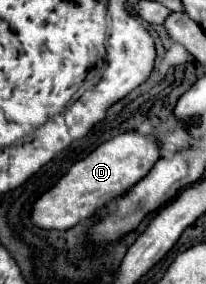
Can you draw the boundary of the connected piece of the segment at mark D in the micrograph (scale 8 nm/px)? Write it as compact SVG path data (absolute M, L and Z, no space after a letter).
M135 131L121 133L93 149L85 159L73 163L51 189L35 199L29 217L39 229L69 229L133 187L145 173L149 173L157 159L159 147L153 137L143 137Z

